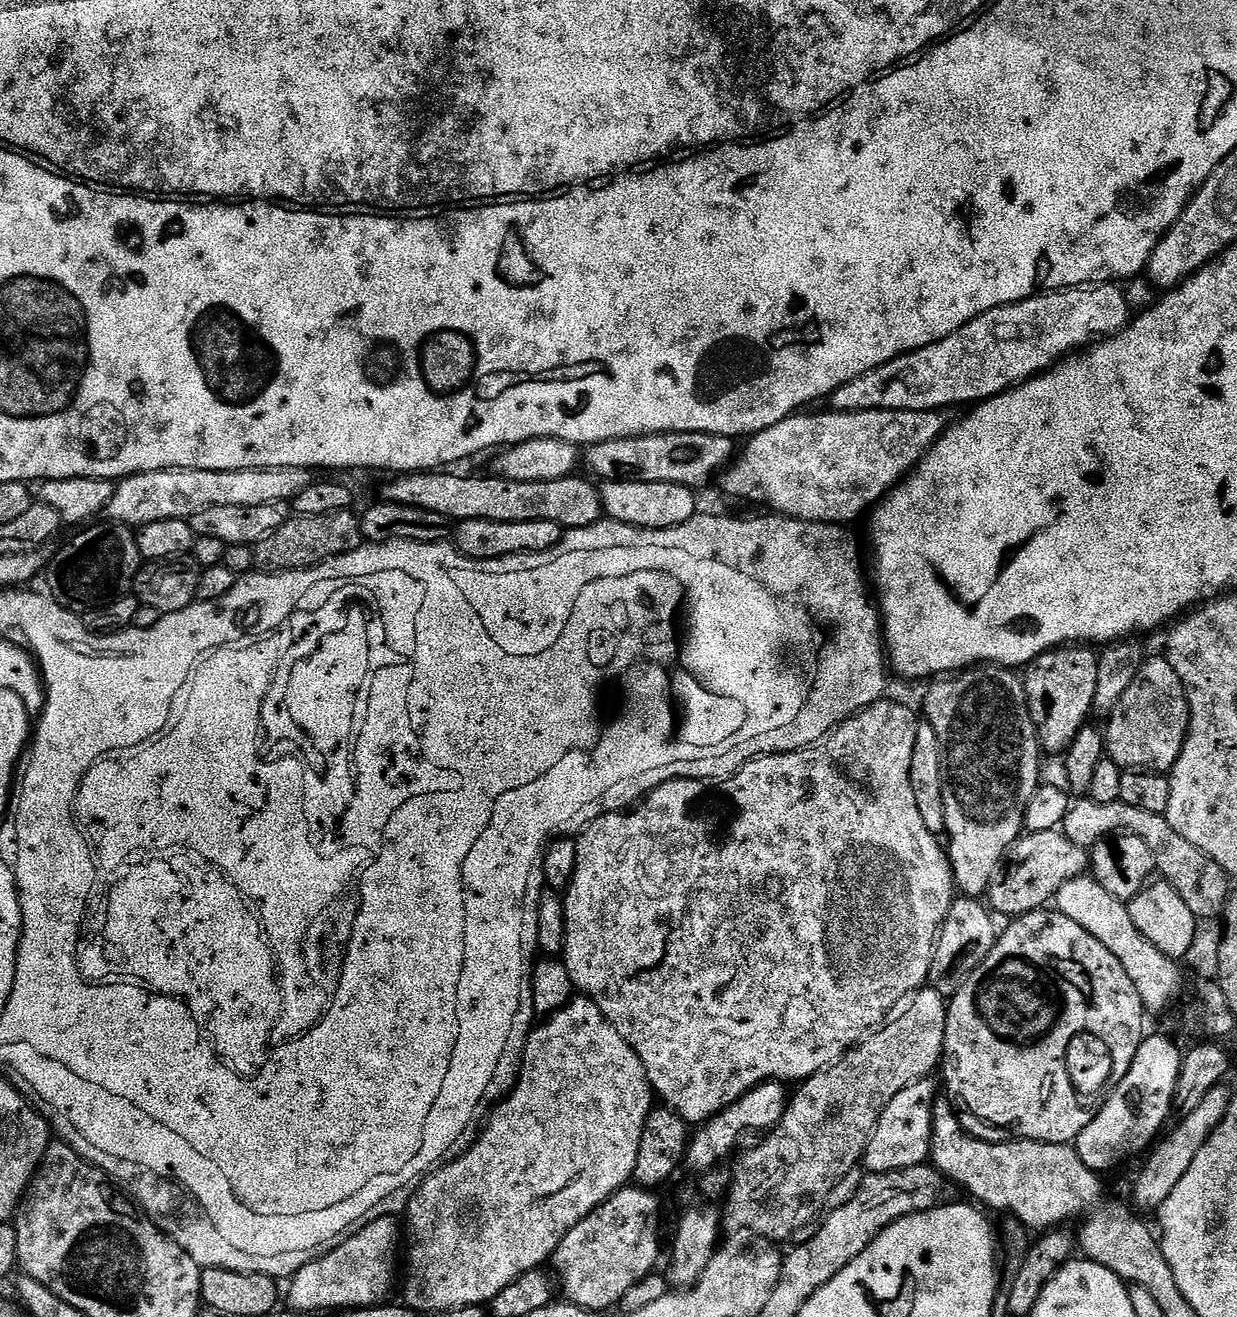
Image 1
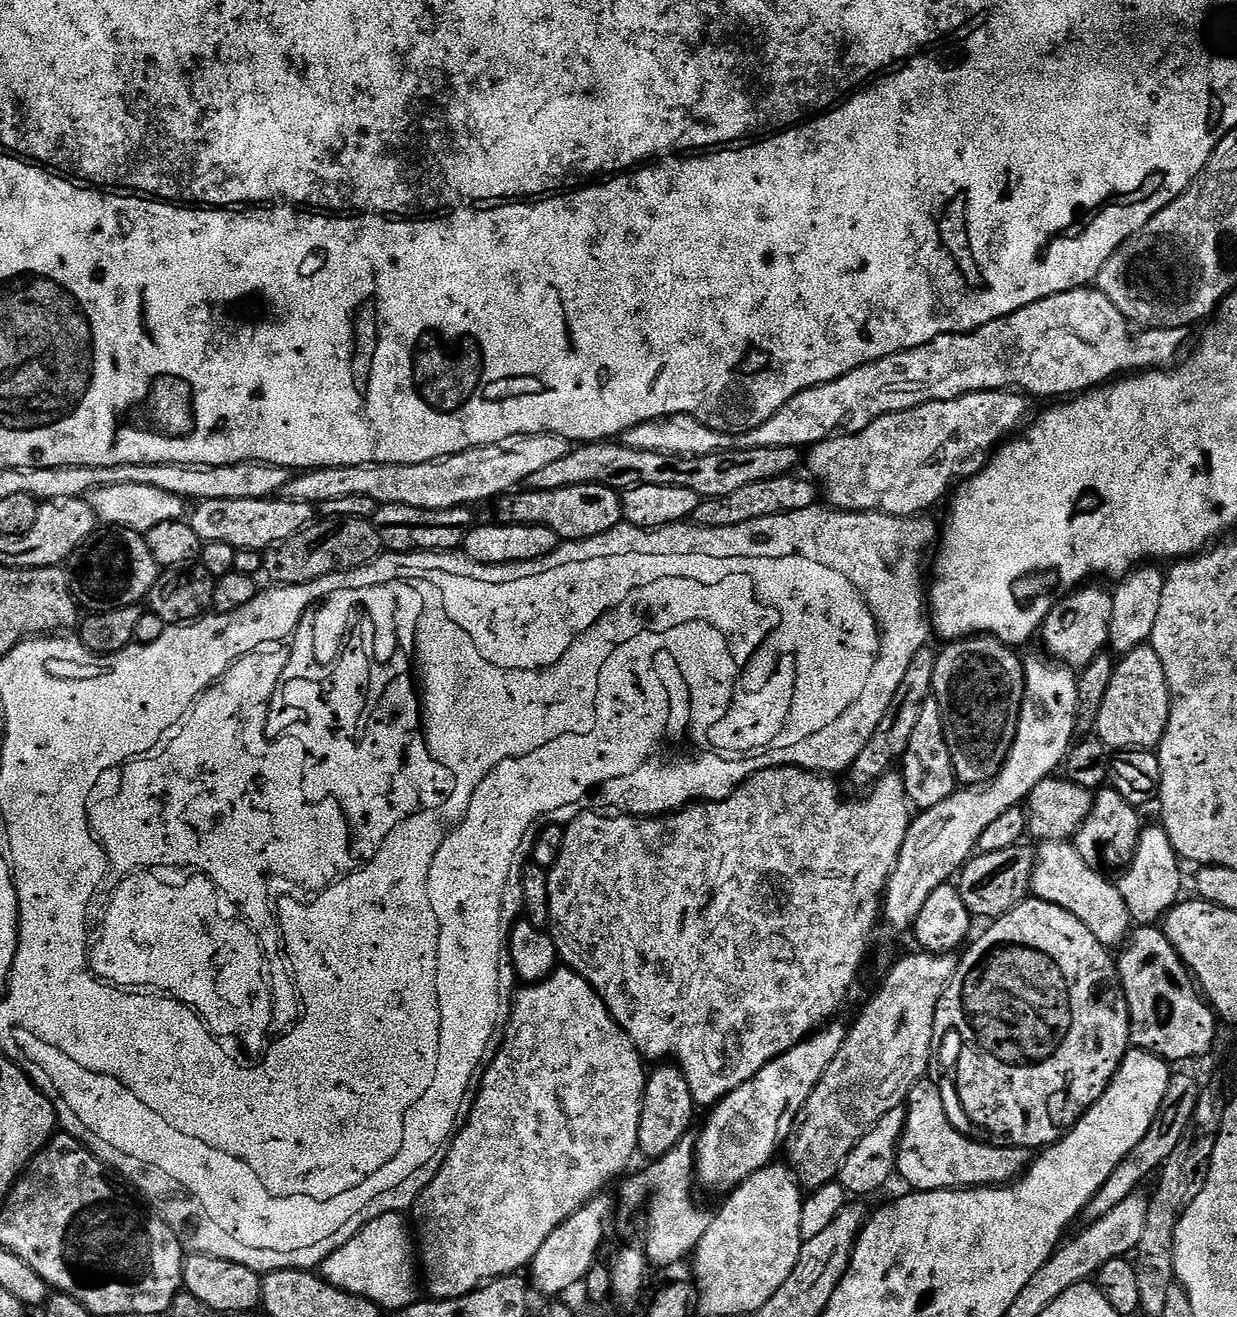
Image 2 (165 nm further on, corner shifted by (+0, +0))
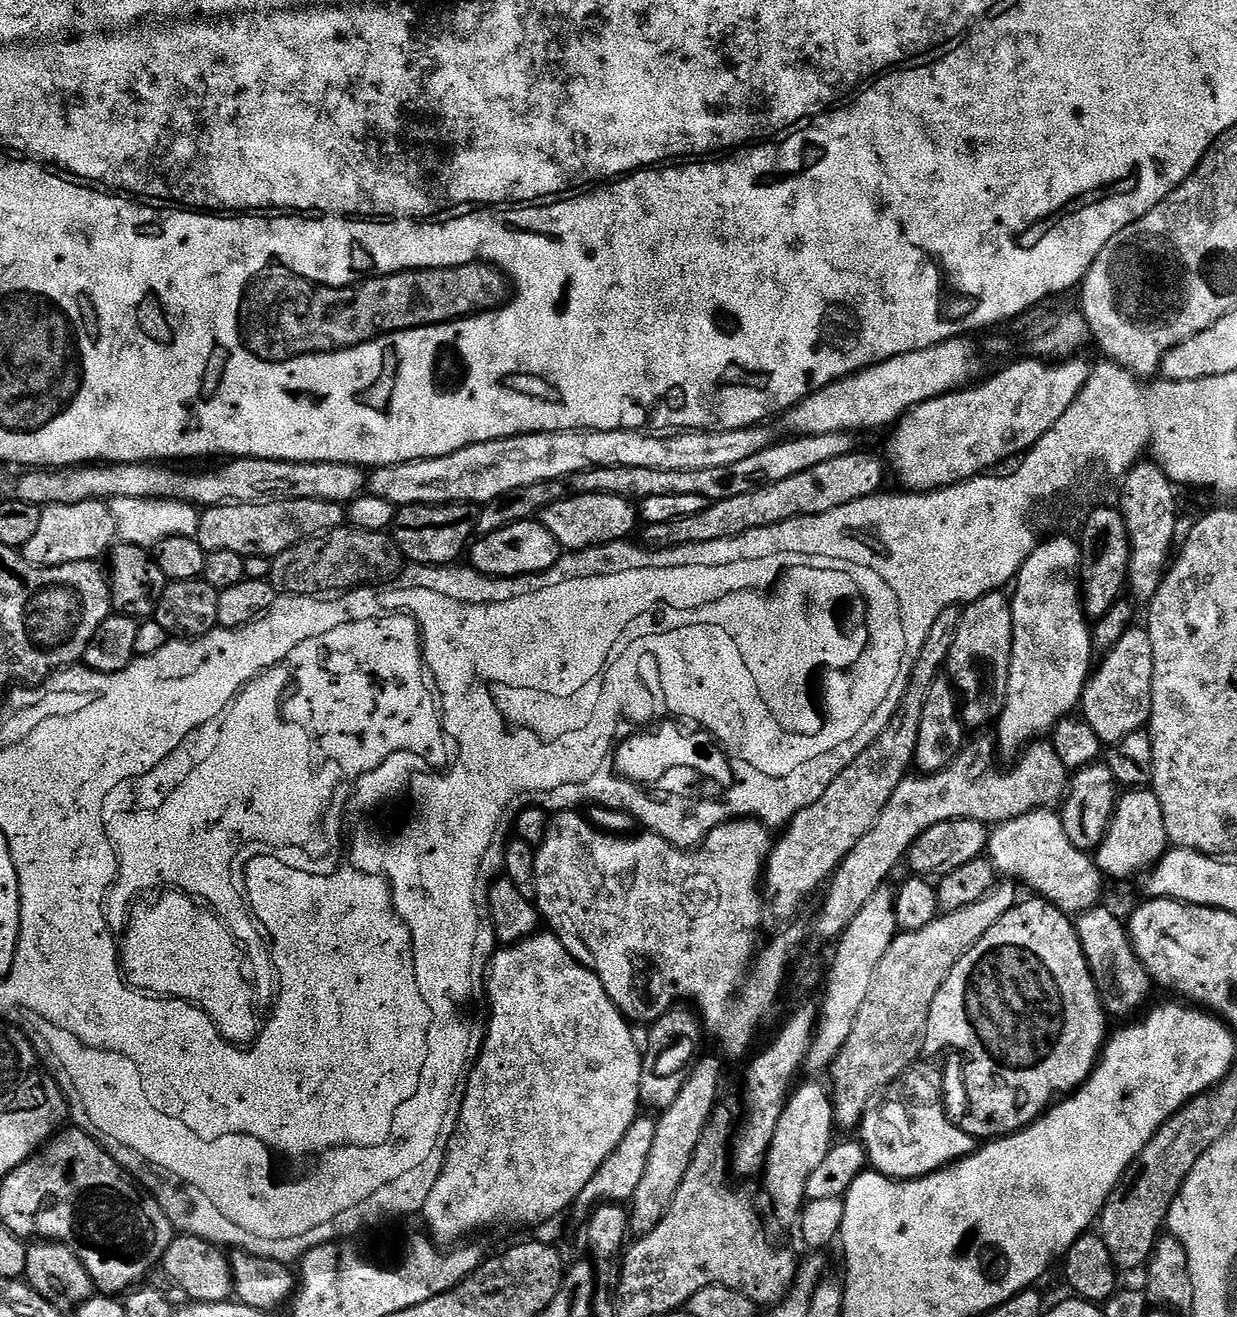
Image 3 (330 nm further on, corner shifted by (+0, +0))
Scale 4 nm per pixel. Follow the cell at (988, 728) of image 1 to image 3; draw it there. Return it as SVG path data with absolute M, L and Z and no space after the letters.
M1003 591L988 592L961 611L954 646L948 655L946 676L956 689L965 729L984 730L988 723L999 721L1010 678L1011 653L1012 606Z

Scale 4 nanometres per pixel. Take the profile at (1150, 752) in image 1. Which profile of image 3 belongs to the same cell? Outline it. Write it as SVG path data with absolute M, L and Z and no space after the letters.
M1133 626L1129 632L1122 634L1122 642L1118 642L1118 646L1114 646L1114 650L1110 650L1101 660L1104 661L1095 665L1084 685L1079 707L1082 709L1083 720L1092 727L1094 734L1098 734L1098 738L1105 745L1111 746L1122 738L1141 731L1151 721L1154 646L1150 646L1150 638L1143 627Z

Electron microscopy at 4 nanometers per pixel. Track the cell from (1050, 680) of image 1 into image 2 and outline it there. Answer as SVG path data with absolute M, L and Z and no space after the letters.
M1081 586L1063 596L1052 607L1050 614L1044 619L1044 627L1038 633L1039 639L1044 639L1043 651L1051 659L1073 670L1084 669L1090 662L1094 662L1097 654L1108 648L1110 617L1114 610L1112 592L1092 587Z

